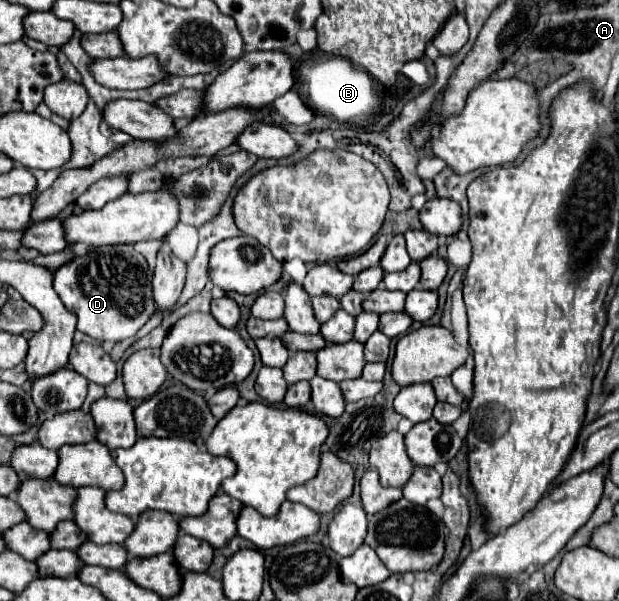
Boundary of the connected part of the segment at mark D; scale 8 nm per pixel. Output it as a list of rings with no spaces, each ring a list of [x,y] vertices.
[[[109,245],[59,267],[53,287],[67,311],[77,315],[77,329],[81,333],[97,341],[117,343],[133,337],[155,313],[151,277],[145,257],[133,251],[133,245]]]

